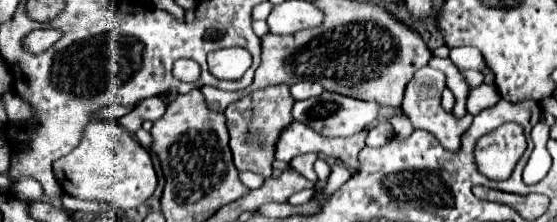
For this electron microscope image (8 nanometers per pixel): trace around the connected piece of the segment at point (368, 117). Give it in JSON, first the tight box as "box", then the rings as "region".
{"box":[293,91,379,137],"region":[[[323,91],[319,97],[297,101],[293,107],[295,121],[303,121],[303,123],[311,125],[313,129],[323,133],[325,137],[347,137],[347,135],[359,133],[365,127],[373,125],[377,115],[379,115],[379,103],[359,101],[359,99],[339,95],[339,93],[331,93],[331,91]]]}

